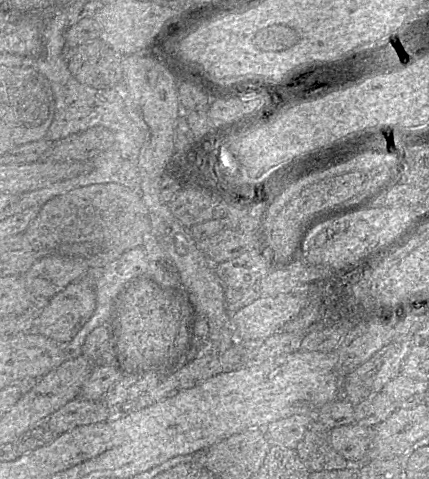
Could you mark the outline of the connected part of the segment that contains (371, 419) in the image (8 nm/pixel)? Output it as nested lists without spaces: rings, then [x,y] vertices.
[[[377,392],[355,405],[355,423],[373,428],[396,409],[395,403],[384,392]]]

